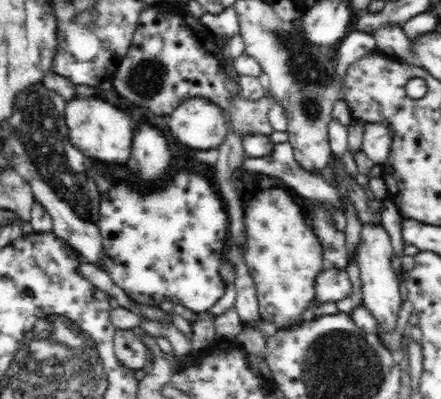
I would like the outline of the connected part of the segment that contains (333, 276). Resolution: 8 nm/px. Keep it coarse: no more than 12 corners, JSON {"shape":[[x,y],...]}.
{"shape":[[323,269],[315,281],[314,306],[351,292],[345,269]]}

